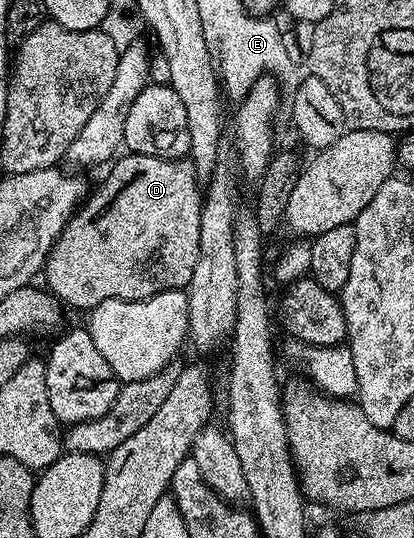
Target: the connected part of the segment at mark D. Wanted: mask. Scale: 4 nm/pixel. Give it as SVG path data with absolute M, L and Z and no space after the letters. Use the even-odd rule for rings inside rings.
M139 152L125 155L119 155L109 165L110 173L102 185L95 192L93 189L71 216L48 254L44 284L63 305L89 310L109 300L147 300L161 292L185 290L192 282L192 270L196 270L196 258L200 258L200 214L204 203L204 188L194 164L188 158L165 160Z

